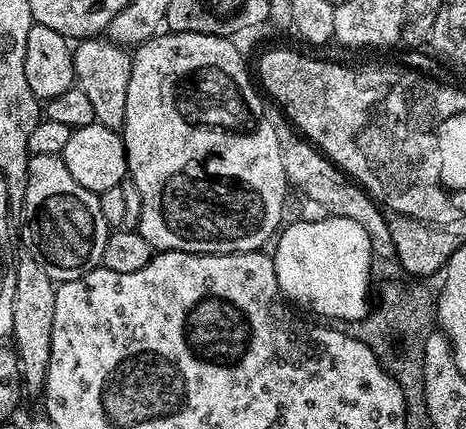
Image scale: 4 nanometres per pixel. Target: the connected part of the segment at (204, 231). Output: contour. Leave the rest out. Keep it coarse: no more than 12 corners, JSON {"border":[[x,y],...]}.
{"border":[[226,37],[135,50],[122,136],[153,250],[255,253],[290,194]]}

